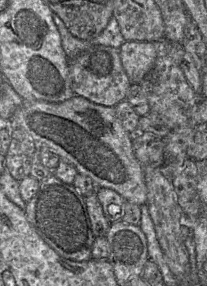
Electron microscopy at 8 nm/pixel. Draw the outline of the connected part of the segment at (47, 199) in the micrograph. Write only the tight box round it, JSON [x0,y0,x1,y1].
[26,175,95,261]

